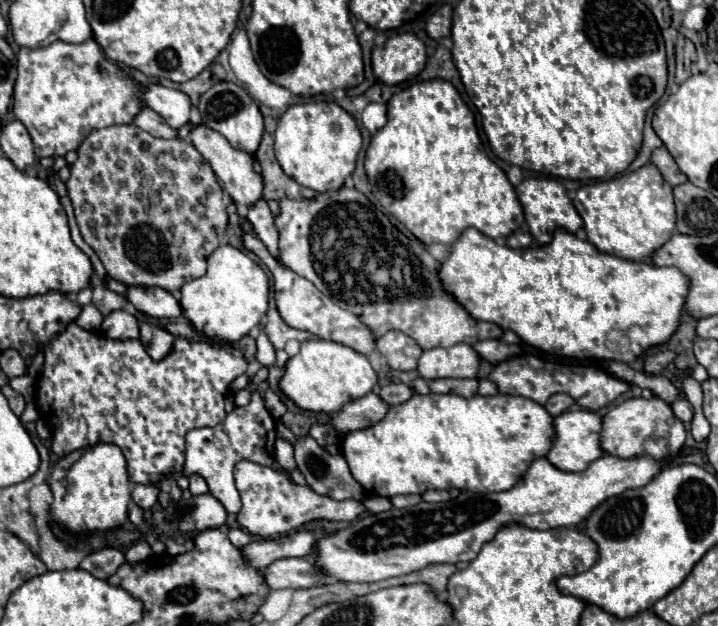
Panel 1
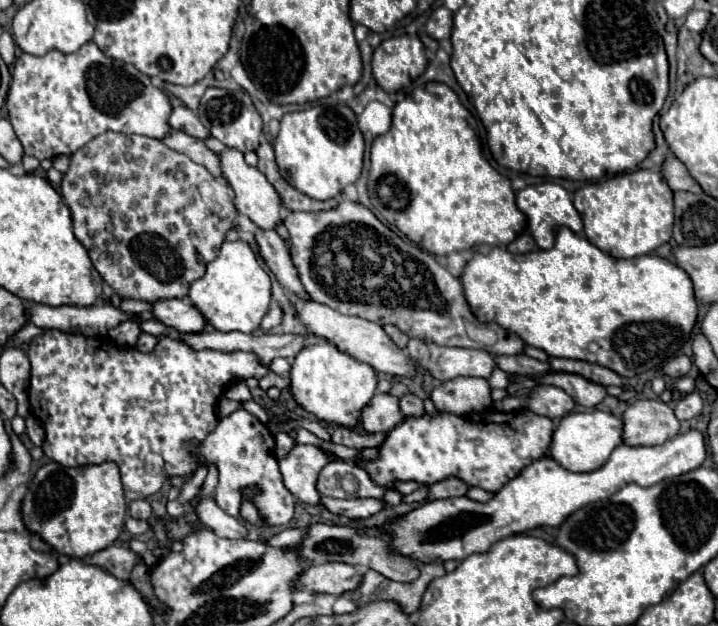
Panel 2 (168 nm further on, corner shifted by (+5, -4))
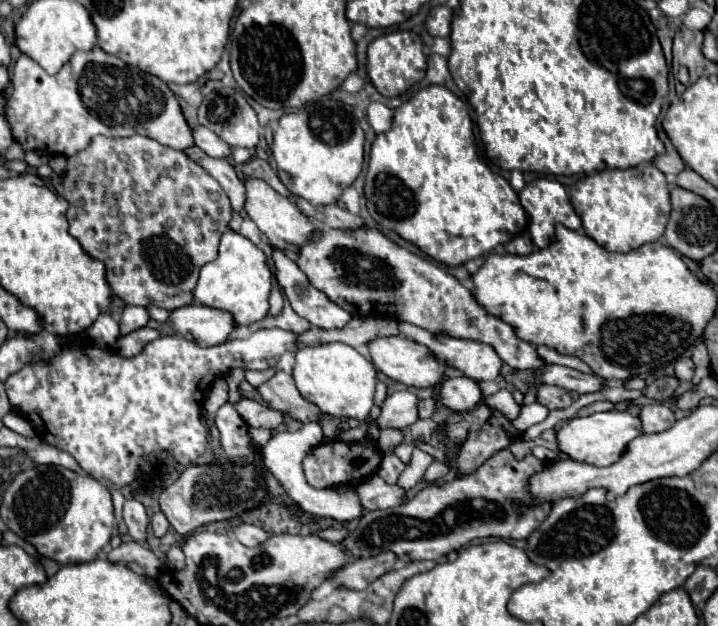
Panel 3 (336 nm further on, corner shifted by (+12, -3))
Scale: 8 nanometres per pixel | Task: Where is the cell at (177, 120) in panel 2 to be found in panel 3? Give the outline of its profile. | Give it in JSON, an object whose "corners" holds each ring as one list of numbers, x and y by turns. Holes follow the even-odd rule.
{"corners":[[196,125,196,127,192,129,192,135,194,135,194,143,196,143,204,153,208,153,210,157,220,157,220,159,224,159,224,157,230,155,230,147,228,147,216,133,208,131,208,127]]}

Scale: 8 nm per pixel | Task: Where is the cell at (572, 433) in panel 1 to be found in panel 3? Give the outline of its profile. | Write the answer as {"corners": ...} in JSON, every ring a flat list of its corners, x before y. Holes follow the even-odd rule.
{"corners":[[608,411,608,413,592,413,588,417,574,417,558,427,556,441,560,453,568,455,572,461,580,461,586,465,612,465,622,455,628,441,642,433,640,419,626,411]]}

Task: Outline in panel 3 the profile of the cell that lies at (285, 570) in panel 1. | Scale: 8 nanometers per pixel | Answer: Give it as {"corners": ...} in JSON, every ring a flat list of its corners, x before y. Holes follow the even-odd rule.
{"corners":[[390,551,380,553,376,557,368,557,368,559,352,559,344,567,336,569,330,579,334,583,338,583,340,587,344,587,344,589,362,591,374,579,384,575,394,563,396,563,396,555,390,553]]}

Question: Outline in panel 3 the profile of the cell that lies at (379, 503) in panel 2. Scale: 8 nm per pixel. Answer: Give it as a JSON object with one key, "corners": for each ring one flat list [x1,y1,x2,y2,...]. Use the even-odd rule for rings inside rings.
{"corners":[[378,475,360,483,356,487,356,493,358,493,358,499,366,511,396,507,404,501,404,491,398,485,384,483,382,477,378,477]]}

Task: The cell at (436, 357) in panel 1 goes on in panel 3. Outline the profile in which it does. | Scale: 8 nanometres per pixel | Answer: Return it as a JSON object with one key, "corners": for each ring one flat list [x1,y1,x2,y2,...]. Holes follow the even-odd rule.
{"corners":[[398,323,398,329,400,329,400,335,404,335,406,339,412,339,412,341,428,347,430,353,436,359,440,359,440,363,444,363,452,369,458,369,460,373,464,373,466,377,470,377,474,381,492,381,500,373,502,359,496,355,496,351,490,345,476,343,476,341,466,341,466,339,454,339,454,337,448,337,448,335,444,335,444,337,442,335,432,335,432,333,424,331,422,327,416,327,416,325,410,325,410,323]]}

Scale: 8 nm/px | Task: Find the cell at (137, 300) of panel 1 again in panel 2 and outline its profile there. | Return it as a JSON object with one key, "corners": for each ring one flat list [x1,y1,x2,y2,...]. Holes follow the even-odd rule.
{"corners":[[179,298,153,302,153,314,159,322,177,328,183,334,199,334,209,326,201,310,197,310,191,302]]}

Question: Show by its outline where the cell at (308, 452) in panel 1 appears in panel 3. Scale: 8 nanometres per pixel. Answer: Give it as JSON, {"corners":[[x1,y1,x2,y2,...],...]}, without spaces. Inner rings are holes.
{"corners":[[395,455,383,457,383,479,389,484,397,483,400,473,405,469,405,464]]}

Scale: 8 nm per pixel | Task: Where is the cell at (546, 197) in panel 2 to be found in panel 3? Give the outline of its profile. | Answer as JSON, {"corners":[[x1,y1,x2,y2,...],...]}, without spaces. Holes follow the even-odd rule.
{"corners":[[534,179,520,193,520,203,530,215,528,233,536,247,548,247,554,239,554,225,562,223,568,229,578,231,582,227,580,217,574,213,566,189,558,181]]}

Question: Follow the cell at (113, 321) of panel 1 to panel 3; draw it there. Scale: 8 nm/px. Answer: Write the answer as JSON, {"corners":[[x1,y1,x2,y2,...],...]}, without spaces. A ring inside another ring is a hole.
{"corners":[[128,305,124,307,122,311,122,319,120,319,120,337,144,327,148,323,148,313,146,313,146,307,134,307,134,305]]}

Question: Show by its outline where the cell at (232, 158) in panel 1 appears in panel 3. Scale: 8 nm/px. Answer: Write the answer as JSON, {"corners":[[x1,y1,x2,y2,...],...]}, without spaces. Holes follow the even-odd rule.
{"corners":[[244,175,240,177,244,181,246,187,246,203,244,203,244,211,246,215,258,225,258,229,268,237,268,241,272,243,272,247,278,249,290,249,290,251,298,251,298,247,312,235,312,231,316,229,316,225,304,217,298,207,292,203,292,199,282,197,280,193,276,193,272,187,268,187,268,183,264,183,262,179,246,179]]}

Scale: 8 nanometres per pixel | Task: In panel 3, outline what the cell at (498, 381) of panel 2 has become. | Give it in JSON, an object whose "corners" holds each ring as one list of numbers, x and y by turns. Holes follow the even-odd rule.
{"corners":[[540,385,536,393,536,401,542,403,544,407,552,409,564,409,570,407,580,395,576,391,568,391,562,387,552,387,552,385]]}

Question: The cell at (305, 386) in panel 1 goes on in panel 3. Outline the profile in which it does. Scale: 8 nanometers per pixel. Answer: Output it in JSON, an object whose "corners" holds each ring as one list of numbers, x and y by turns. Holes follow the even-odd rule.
{"corners":[[326,343,300,347,296,353,296,365,292,371,296,387,304,399,320,407,320,413,332,419,356,419,364,423,374,405,376,369,360,355,354,347,346,343]]}

